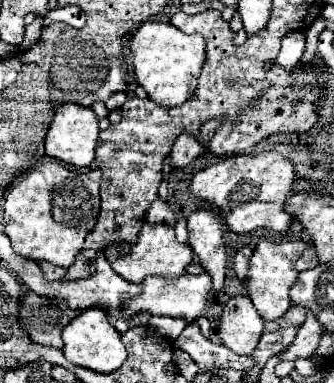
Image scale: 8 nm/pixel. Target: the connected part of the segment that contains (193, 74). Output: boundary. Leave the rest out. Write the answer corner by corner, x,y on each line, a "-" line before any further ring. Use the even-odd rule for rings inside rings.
145,22
131,34
129,50
133,54
135,82
145,88
155,104
167,108
181,106
193,94
205,62
205,40
201,34
183,34
167,22

